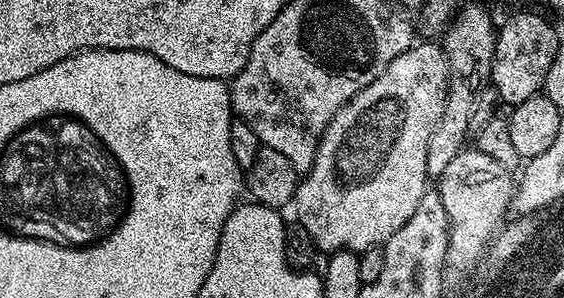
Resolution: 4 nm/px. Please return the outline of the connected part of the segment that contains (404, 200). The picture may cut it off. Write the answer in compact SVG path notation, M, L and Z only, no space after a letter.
M423 39L406 49L369 87L365 87L353 99L349 99L333 115L325 127L323 137L313 159L313 167L302 174L293 200L294 216L309 231L316 250L330 255L347 249L351 253L364 253L367 249L386 245L389 238L397 235L405 223L417 211L421 195L429 192L427 152L429 135L439 125L445 111L447 98L447 57L442 44Z

